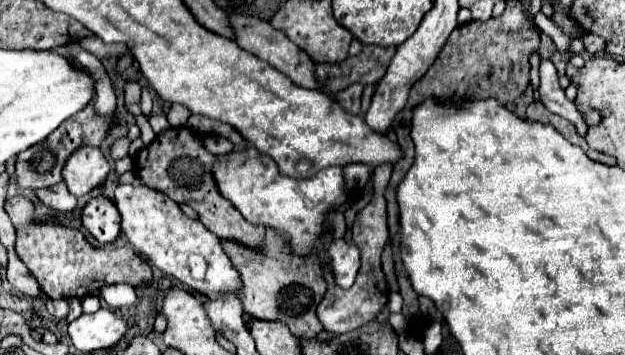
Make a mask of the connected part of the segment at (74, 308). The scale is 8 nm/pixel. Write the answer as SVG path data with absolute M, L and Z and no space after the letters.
M79 297L67 299L67 303L69 303L69 313L67 313L67 319L65 319L65 323L71 323L71 321L75 321L75 317L79 317L79 315L83 313L83 309L81 309L81 301L83 301L83 299L79 299Z

